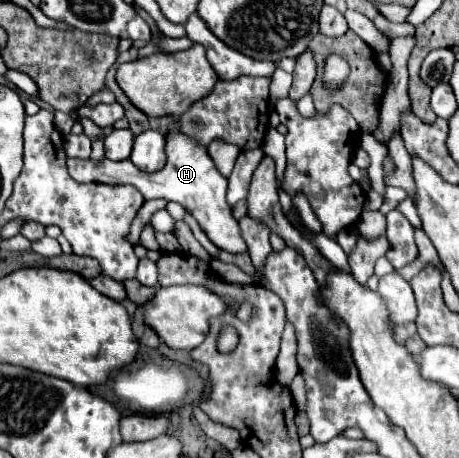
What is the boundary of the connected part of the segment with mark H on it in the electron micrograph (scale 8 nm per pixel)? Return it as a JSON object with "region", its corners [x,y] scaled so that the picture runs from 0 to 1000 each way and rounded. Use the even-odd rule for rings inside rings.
{"region":[[[375,264],[362,290],[362,360],[340,378],[318,378],[303,371],[283,347],[270,352],[240,352],[227,347],[222,356],[200,356],[196,347],[148,347],[144,352],[153,386],[170,400],[235,400],[235,404],[292,404],[314,434],[362,434],[383,439],[405,461],[414,461],[436,496],[449,504],[458,526],[475,535],[475,544],[497,552],[527,552],[536,548],[536,531],[523,513],[519,483],[505,474],[505,456],[492,443],[492,386],[471,369],[458,334],[444,317],[436,317],[423,299],[392,286],[392,269]]]}

